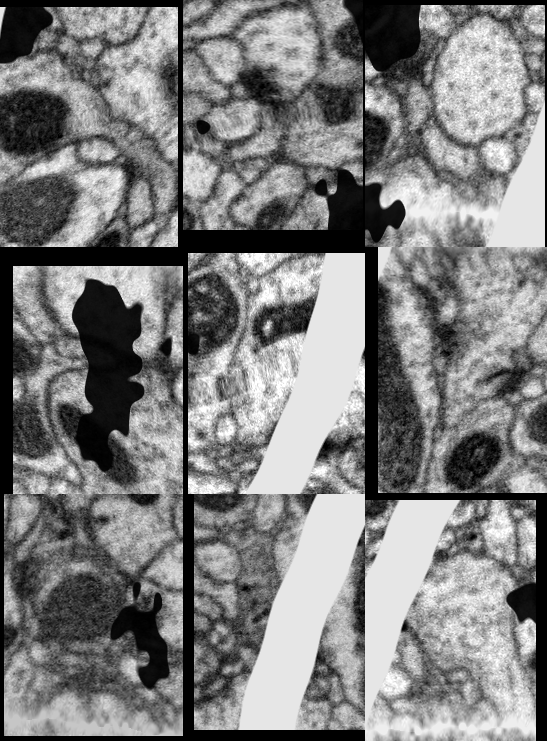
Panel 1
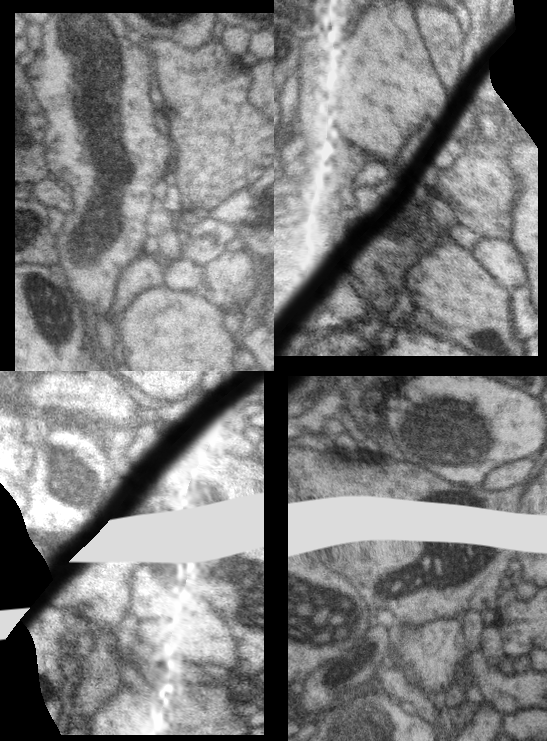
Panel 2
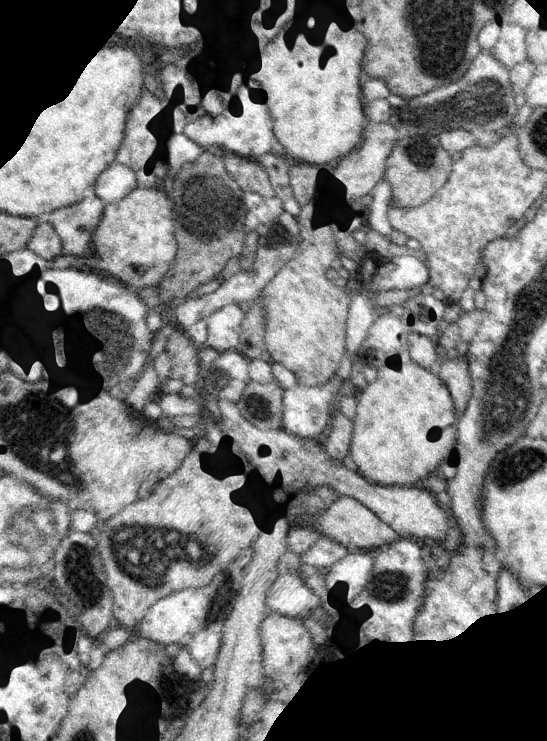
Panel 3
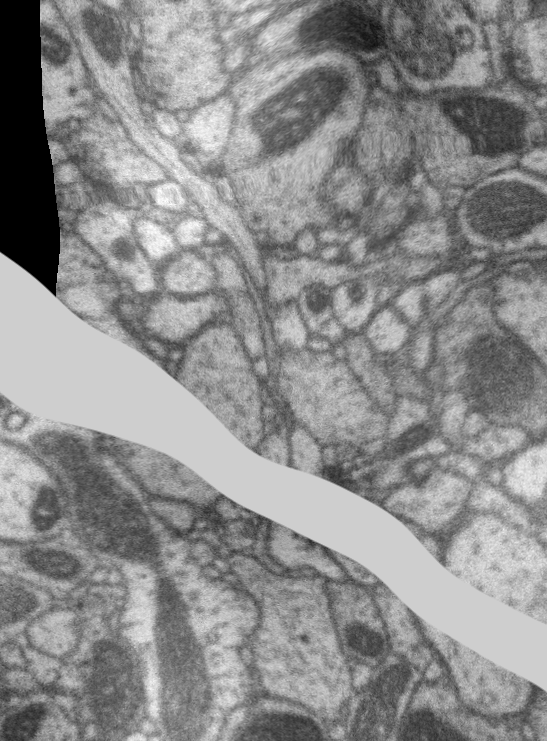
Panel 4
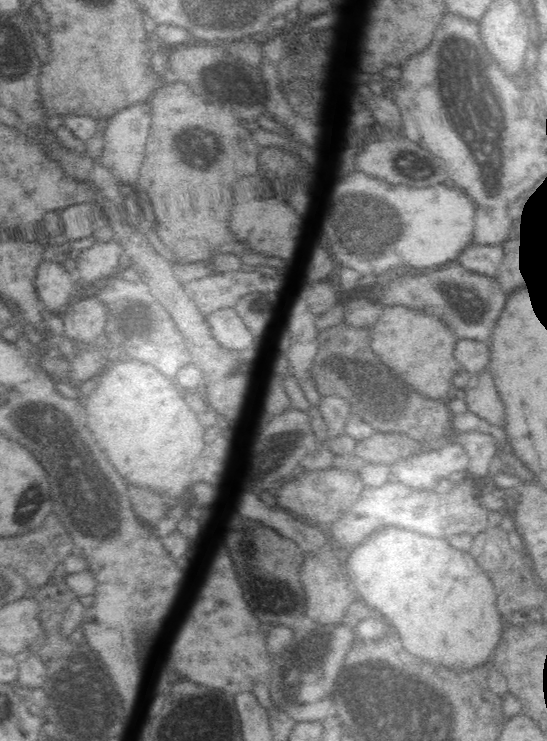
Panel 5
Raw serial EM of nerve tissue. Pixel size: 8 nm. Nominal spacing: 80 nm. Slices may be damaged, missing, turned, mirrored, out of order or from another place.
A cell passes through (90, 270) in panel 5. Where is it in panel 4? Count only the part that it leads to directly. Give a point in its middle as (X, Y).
(190, 234)

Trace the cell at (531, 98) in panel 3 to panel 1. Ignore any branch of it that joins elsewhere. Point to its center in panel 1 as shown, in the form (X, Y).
(526, 488)

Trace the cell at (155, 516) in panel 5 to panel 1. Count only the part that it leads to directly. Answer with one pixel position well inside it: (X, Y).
(460, 162)

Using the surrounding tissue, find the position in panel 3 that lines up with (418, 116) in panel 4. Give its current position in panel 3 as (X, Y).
(89, 478)

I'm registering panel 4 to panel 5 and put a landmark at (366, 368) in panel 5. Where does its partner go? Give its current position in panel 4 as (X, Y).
(486, 340)

